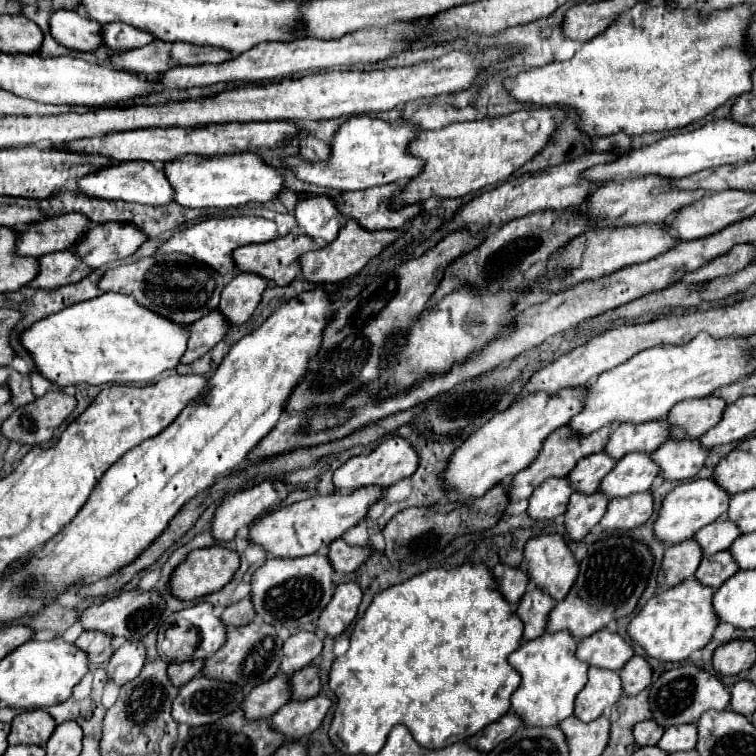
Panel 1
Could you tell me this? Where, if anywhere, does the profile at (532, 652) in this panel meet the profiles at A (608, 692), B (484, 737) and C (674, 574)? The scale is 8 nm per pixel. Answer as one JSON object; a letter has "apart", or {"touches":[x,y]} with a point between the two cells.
{"A":{"touches":[580,690]},"B":{"touches":[516,716]},"C":"apart"}

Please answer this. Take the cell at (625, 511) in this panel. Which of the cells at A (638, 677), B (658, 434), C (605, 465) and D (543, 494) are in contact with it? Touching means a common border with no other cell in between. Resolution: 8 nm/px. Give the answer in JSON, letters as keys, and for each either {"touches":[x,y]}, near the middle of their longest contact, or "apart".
{"A":"apart","B":"apart","C":"apart","D":"apart"}

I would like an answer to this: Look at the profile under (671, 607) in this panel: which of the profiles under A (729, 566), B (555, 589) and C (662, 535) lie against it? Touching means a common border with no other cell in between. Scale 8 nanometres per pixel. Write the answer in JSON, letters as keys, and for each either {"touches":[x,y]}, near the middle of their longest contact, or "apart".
{"A":{"touches":[704,584]},"B":"apart","C":"apart"}

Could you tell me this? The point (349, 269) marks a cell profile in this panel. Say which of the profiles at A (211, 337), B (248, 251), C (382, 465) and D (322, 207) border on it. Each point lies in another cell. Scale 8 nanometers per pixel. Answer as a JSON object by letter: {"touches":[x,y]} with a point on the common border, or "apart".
{"A":"apart","B":{"touches":[300,259]},"C":"apart","D":{"touches":[336,237]}}

